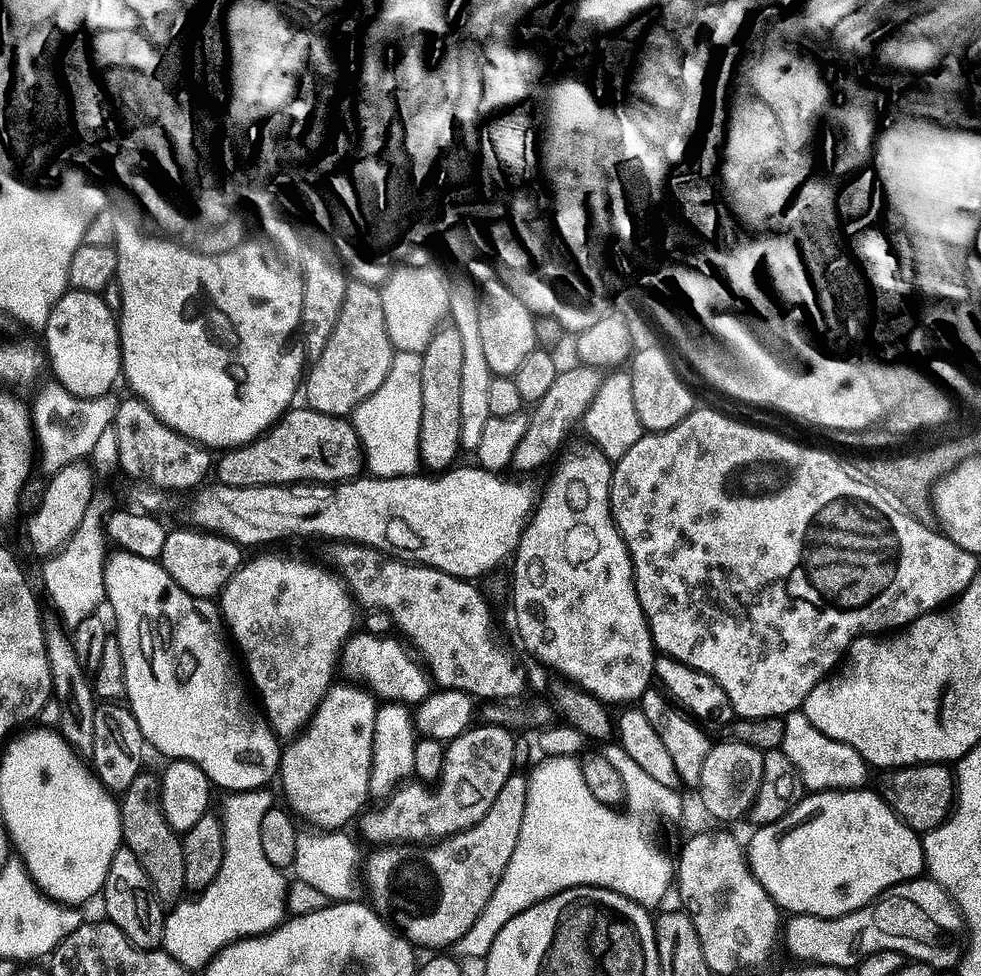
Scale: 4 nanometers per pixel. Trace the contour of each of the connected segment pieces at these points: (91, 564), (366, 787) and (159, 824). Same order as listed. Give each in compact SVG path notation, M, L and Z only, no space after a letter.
M86 518L80 524L77 532L68 539L68 543L47 561L48 564L44 568L44 588L48 591L48 596L52 599L52 604L56 607L58 615L64 619L64 624L68 630L75 630L78 626L82 626L82 622L86 622L86 618L97 615L101 611L100 603L105 603L104 588L104 566L106 561L106 551L104 552L104 536L106 540L106 532L100 529L100 524L93 518Z
M352 682L343 683L337 683L329 690L312 723L289 743L292 745L288 749L283 749L280 758L278 784L284 787L284 796L289 804L287 807L308 823L305 825L322 833L347 829L347 824L354 818L356 820L369 807L368 802L370 803L378 700L367 687L357 686Z
M131 777L132 785L122 796L122 815L124 817L124 844L142 862L142 870L150 878L152 887L161 901L176 902L185 895L186 858L184 857L184 841L181 833L175 832L166 822L166 814L160 801L161 777Z

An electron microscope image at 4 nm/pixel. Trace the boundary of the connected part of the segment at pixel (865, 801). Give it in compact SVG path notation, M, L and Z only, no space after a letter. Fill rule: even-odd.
M849 790L809 795L778 824L765 824L747 845L748 866L754 878L770 894L776 907L792 916L817 916L836 920L876 903L900 884L925 875L924 841L921 833L900 821L900 816L879 791ZM784 828L792 828L784 836Z

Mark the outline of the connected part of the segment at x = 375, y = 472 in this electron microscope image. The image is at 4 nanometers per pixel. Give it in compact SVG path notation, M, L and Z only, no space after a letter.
M405 352L392 363L392 369L382 390L374 394L354 413L356 433L364 445L366 468L373 477L414 476L422 468L422 366L415 352Z

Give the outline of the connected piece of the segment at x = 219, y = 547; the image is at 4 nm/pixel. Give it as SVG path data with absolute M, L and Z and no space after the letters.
M190 528L190 530L169 531L166 548L160 563L175 582L191 597L199 601L207 601L219 597L229 584L230 578L243 567L243 549L239 544L226 539L219 533L211 533Z

